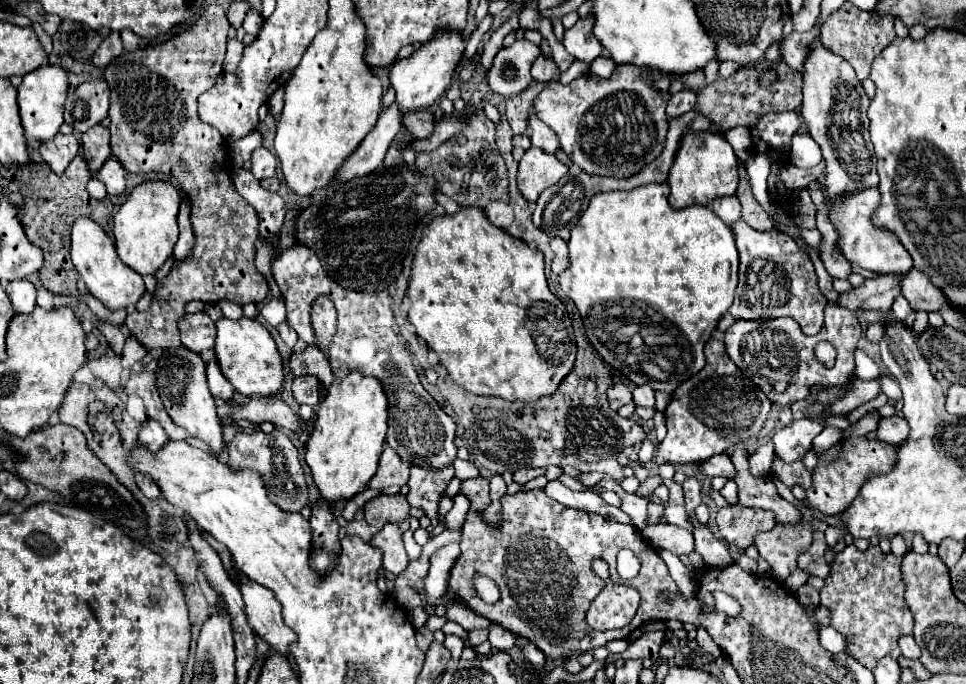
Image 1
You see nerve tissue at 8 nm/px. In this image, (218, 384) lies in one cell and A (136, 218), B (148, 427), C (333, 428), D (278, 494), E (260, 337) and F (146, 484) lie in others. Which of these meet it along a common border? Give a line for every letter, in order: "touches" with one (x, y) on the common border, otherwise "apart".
A: apart
B: apart
C: apart
D: apart
E: touches (224, 375)
F: apart

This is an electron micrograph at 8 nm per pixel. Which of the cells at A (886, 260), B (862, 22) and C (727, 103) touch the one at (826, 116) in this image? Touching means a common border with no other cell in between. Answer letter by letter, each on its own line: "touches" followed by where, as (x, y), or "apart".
A: touches (851, 191)
B: touches (842, 57)
C: touches (801, 90)

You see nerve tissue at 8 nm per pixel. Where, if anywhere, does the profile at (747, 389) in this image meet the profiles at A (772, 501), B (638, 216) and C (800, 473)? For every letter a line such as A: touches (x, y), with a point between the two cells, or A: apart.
A: touches (735, 443)
B: touches (699, 371)
C: apart

